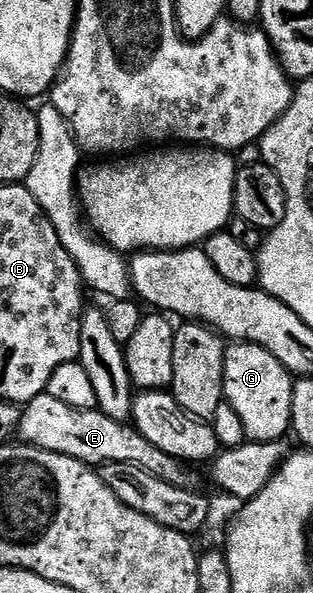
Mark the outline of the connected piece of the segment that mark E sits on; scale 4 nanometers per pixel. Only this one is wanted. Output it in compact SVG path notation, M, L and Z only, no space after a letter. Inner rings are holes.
M43 394L32 398L22 408L17 435L21 443L31 444L33 448L52 450L91 466L124 462L140 466L140 470L148 470L148 474L156 474L156 478L164 478L164 482L172 482L172 486L192 489L199 487L198 476L194 473L197 471L186 461L164 454L164 450L152 446L152 442L148 442L148 438L144 438L144 434L140 434L133 423L113 420L98 408L76 410L76 406L67 406L65 402Z

